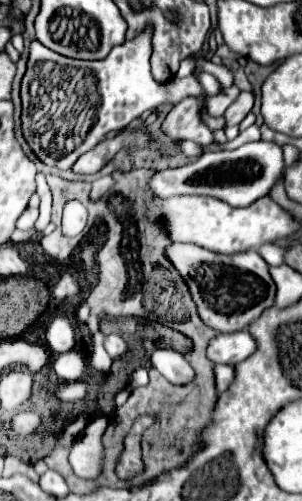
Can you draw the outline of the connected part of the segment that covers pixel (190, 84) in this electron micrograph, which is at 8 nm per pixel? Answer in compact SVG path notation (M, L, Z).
M150 29L138 35L138 39L116 45L108 57L100 61L76 61L32 41L20 91L22 131L38 159L58 169L72 169L76 159L102 141L108 131L124 129L150 109L162 105L172 107L186 97L202 97L212 115L224 115L238 93L240 89L234 85L222 89L218 95L206 95L192 75L182 79L174 77L168 85L156 83L150 73Z

